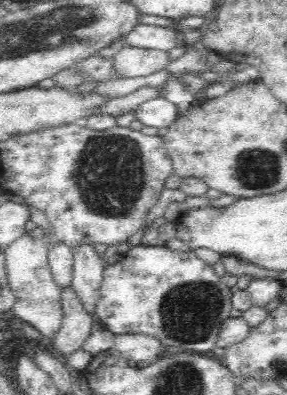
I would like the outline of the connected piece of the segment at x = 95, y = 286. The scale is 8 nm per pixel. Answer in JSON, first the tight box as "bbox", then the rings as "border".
{"bbox":[71,244,107,317],"border":[[[81,244],[73,247],[73,274],[71,286],[87,314],[95,317],[96,301],[100,297],[103,273],[107,265],[102,263],[101,255],[94,244]]]}

